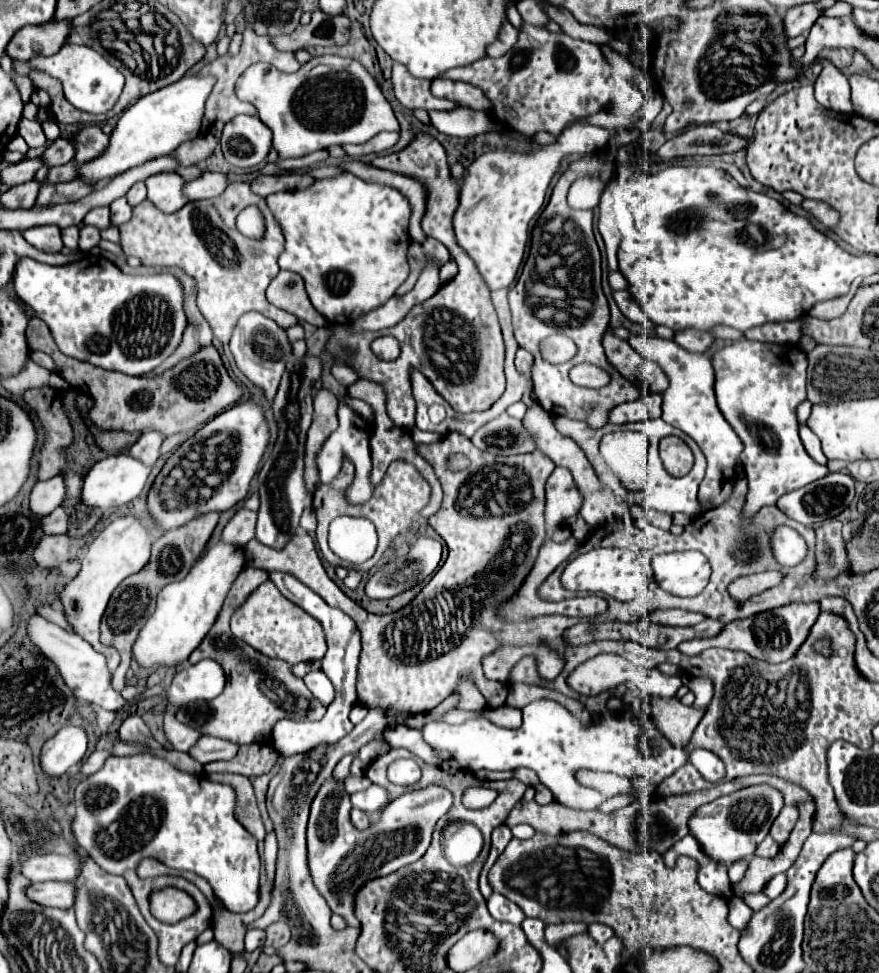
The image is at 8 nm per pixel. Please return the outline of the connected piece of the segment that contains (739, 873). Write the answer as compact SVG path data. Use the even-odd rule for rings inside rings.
M738 861L738 863L732 863L732 865L728 867L728 879L730 879L730 885L732 885L732 887L736 885L736 881L742 881L746 867L748 867L746 861Z

